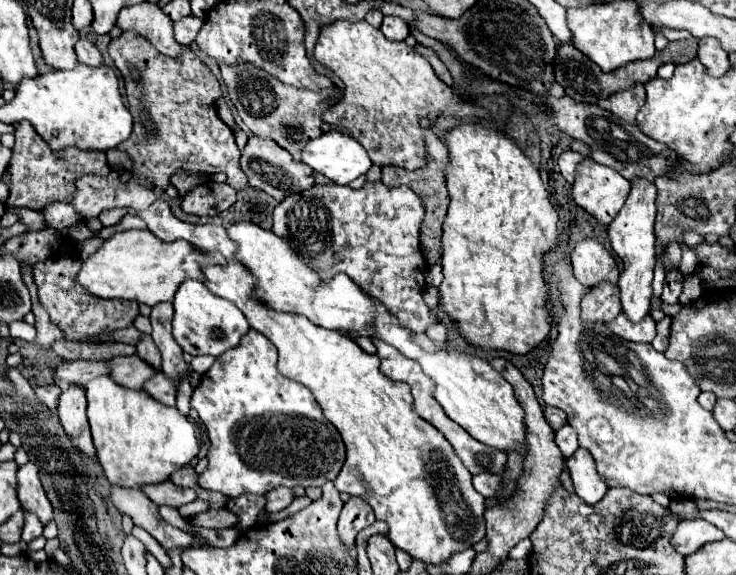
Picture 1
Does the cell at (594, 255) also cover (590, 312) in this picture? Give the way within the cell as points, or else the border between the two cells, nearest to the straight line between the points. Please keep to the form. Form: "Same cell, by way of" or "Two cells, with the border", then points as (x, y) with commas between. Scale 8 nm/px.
Two cells, with the border (589, 289), (593, 288), (594, 286), (596, 286), (596, 284), (599, 284), (600, 282), (606, 281), (609, 283), (618, 283)

